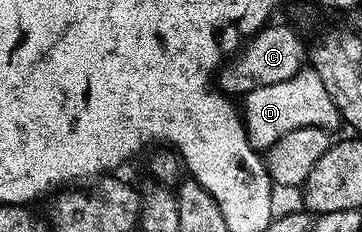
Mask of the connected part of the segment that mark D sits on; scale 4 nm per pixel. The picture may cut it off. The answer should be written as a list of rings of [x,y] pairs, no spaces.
[[[311,69],[299,71],[290,77],[290,81],[259,87],[243,96],[242,114],[250,145],[258,153],[268,152],[276,141],[299,127],[333,129],[342,123],[334,101],[330,101],[330,93],[326,93],[326,85],[322,85],[322,77],[318,77],[318,73]]]

